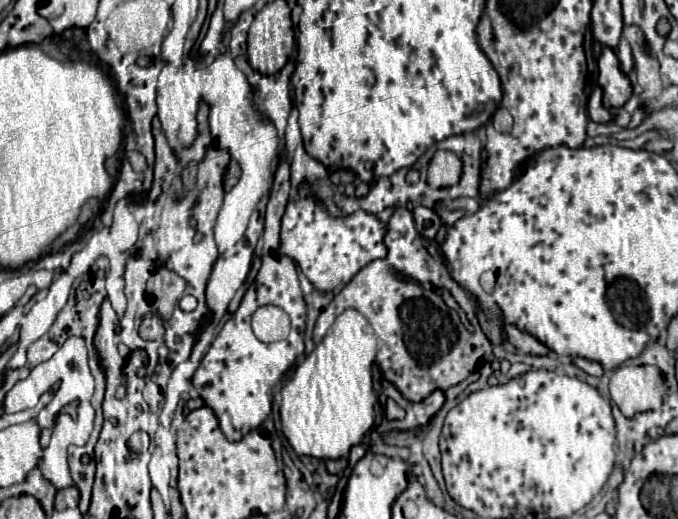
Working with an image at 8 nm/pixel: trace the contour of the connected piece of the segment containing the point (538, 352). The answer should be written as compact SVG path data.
M504 324L504 332L506 332L506 338L510 344L514 344L520 352L526 352L526 354L534 354L534 356L542 356L542 354L548 354L548 348L542 346L534 336L518 330L516 326L512 324Z

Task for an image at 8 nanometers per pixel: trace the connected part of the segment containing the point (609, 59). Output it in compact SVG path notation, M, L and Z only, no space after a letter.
M610 48L602 50L602 56L598 60L598 70L600 70L598 82L604 90L604 96L602 96L604 106L606 108L622 106L630 98L632 86L630 86L628 76L620 70L614 50L610 50Z

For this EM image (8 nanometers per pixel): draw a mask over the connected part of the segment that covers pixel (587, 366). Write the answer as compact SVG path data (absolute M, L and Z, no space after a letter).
M578 358L576 360L576 364L584 370L584 372L588 372L588 374L592 374L592 376L602 376L602 366L598 364L598 362L590 362L590 360L584 360L584 358Z

